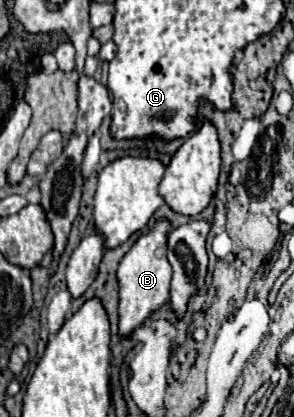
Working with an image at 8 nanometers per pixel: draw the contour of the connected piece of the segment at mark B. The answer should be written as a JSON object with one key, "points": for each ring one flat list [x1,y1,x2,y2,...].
{"points":[[158,220,154,230,144,234,136,240,136,244,130,248,130,252,122,258,118,266,118,282,120,282,120,322,118,322,118,336,128,338,132,332,142,326,154,310,158,310,162,304,170,298,170,278,172,268,168,266,168,260,164,258,164,246,166,236,170,232,170,222]]}

